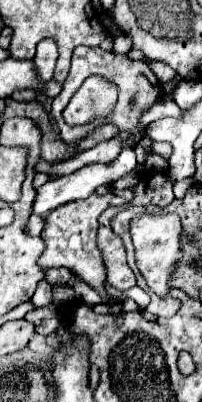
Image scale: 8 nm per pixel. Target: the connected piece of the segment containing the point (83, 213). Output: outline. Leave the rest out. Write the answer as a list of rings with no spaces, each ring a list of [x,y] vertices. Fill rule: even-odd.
[[[105,184],[105,186],[99,186],[87,200],[75,200],[75,202],[69,202],[69,204],[63,204],[63,206],[51,210],[45,218],[45,228],[41,232],[47,248],[45,248],[43,256],[39,258],[39,264],[43,268],[59,268],[59,266],[69,268],[71,272],[79,274],[103,298],[103,304],[115,306],[117,300],[113,296],[109,296],[105,290],[107,270],[105,270],[97,240],[95,240],[95,232],[99,228],[99,222],[97,222],[99,214],[103,214],[111,206],[121,206],[121,204],[129,202],[131,198],[133,198],[131,190],[119,192],[115,186]]]

